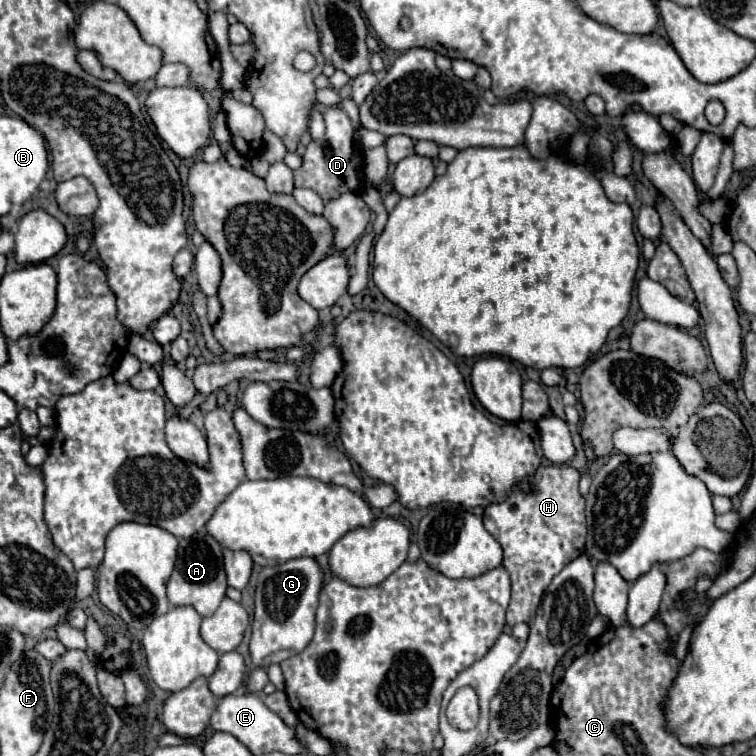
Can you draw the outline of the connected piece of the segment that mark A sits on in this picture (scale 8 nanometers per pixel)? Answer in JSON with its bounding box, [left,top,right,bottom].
[168,532,226,616]

